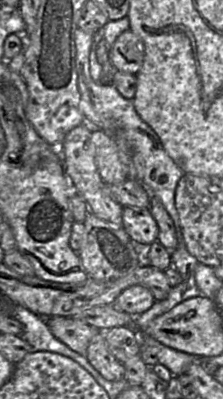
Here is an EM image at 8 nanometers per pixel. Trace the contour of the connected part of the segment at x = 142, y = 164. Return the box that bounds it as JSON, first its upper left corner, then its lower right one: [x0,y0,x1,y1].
[75,16,185,242]

